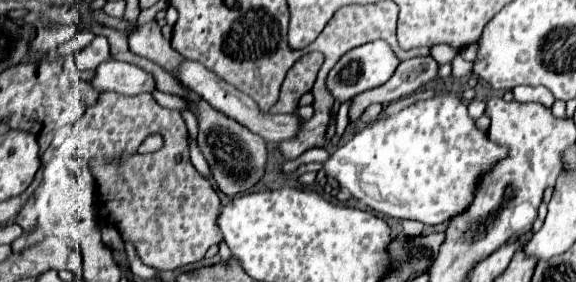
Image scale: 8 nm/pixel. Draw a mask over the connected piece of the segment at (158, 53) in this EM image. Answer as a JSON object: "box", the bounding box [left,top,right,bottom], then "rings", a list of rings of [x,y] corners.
{"box":[128,19,184,71],"rings":[[[152,19],[144,25],[138,25],[138,29],[130,35],[128,45],[130,45],[132,53],[158,63],[166,71],[176,69],[176,65],[184,61],[182,55],[176,55],[176,51],[170,47],[170,41],[166,41],[162,37],[156,19]]]}

